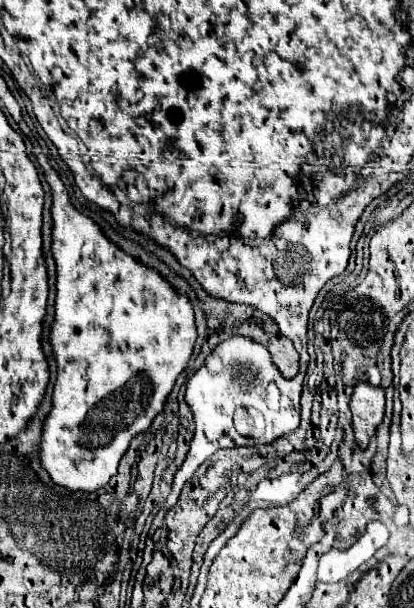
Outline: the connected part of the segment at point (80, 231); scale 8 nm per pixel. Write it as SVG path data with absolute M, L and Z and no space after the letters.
M38 153L36 157L52 191L50 213L52 257L56 263L56 315L50 325L48 341L58 365L52 409L44 419L38 459L56 485L72 491L98 491L116 475L118 461L126 453L130 441L138 433L144 433L154 417L164 409L176 377L188 365L198 337L194 309L186 295L176 293L156 271L132 259L108 241L92 219L78 213L46 155Z

